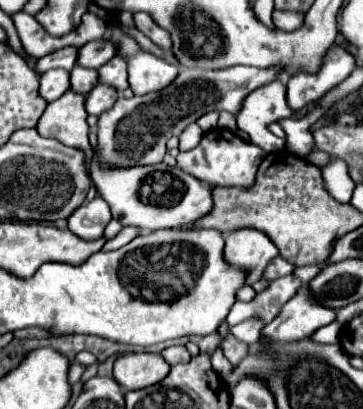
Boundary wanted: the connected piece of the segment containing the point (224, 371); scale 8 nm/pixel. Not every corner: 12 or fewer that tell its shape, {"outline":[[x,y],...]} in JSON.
{"outline":[[220,345],[211,364],[220,377],[230,375],[234,366],[224,357]]}

